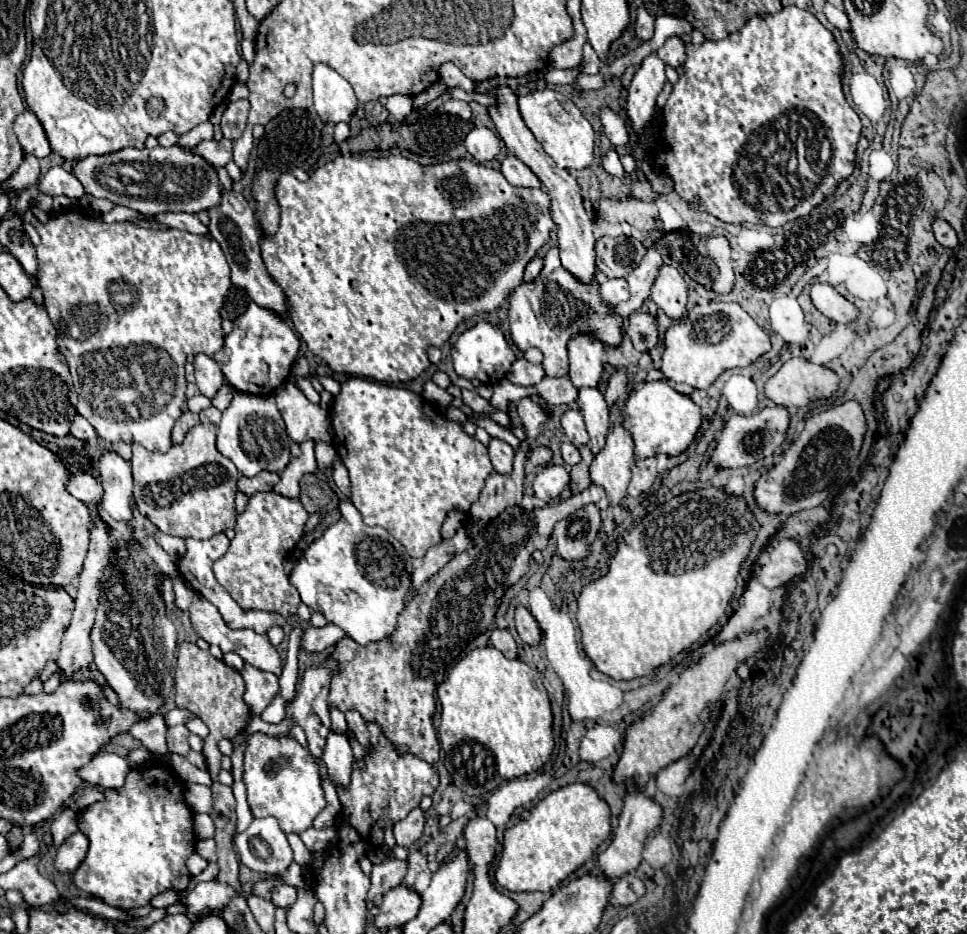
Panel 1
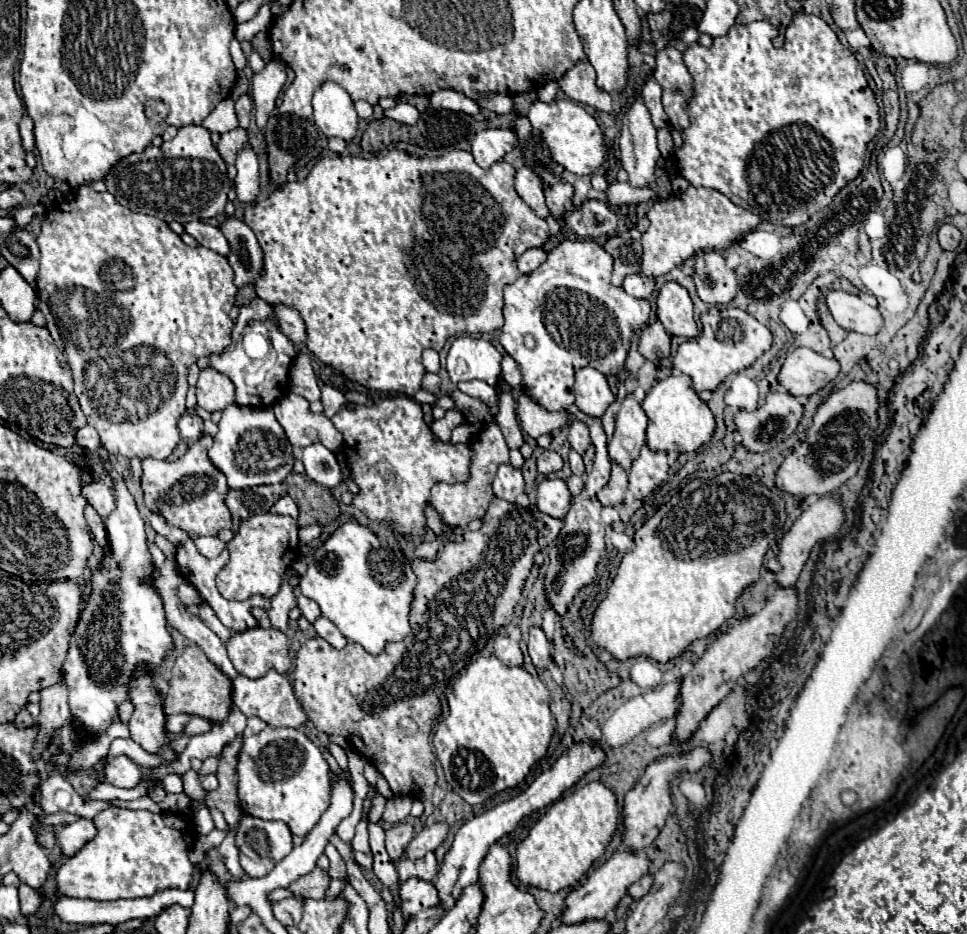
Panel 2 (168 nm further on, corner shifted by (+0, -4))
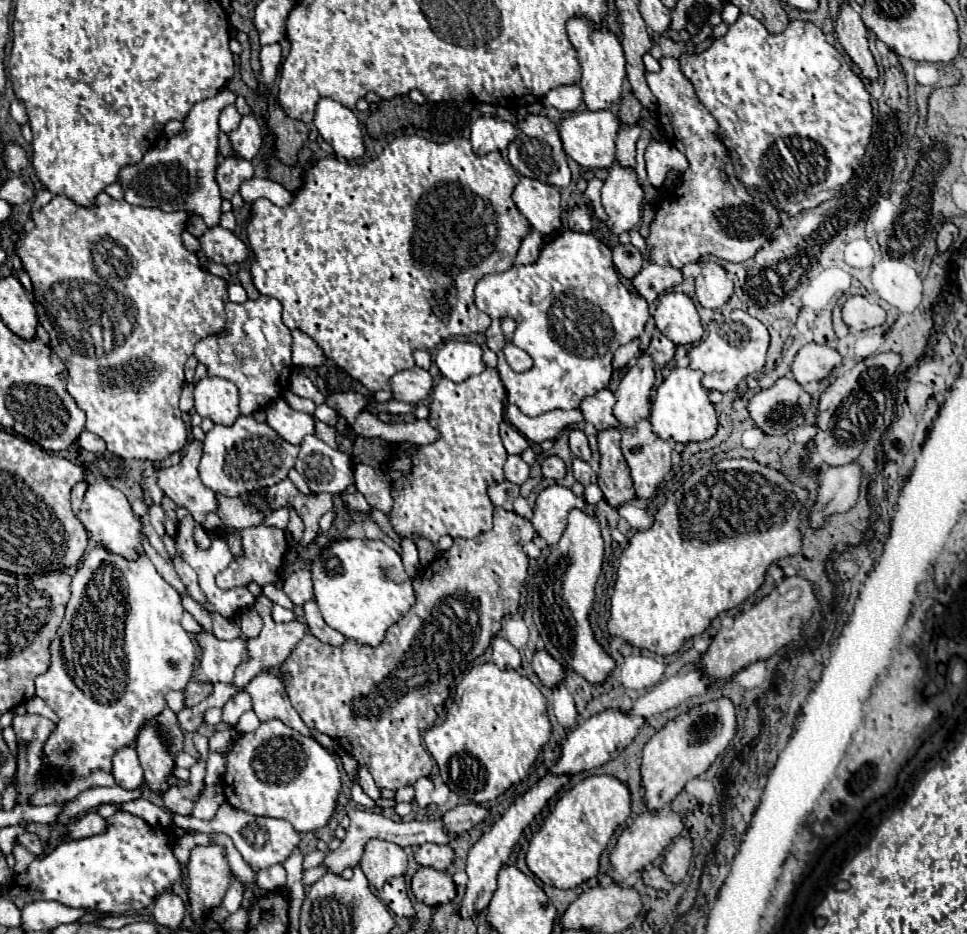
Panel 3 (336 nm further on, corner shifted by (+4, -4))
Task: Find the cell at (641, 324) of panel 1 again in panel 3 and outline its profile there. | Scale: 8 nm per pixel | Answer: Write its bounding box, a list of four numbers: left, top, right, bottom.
[648,330,676,366]

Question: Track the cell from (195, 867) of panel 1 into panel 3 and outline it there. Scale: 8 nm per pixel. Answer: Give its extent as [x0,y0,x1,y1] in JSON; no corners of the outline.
[172,833,210,868]

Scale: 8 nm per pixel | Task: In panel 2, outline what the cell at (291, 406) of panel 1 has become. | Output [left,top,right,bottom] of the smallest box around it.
[272,394,342,452]

